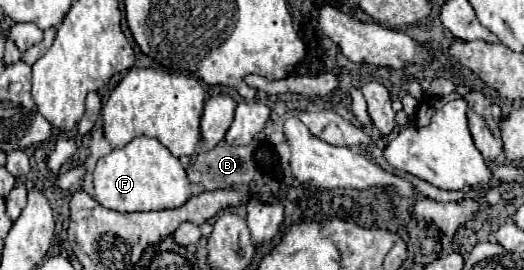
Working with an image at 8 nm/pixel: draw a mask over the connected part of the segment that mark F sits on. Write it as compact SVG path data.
M137 137L123 149L101 157L93 171L93 197L115 211L161 211L181 207L189 197L189 179L181 161L155 137Z

